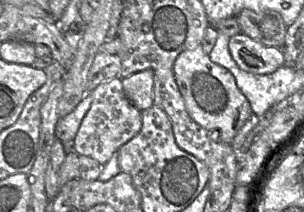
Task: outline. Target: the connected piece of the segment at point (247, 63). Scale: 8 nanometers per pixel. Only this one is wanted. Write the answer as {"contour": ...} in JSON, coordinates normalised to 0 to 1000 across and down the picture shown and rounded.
{"contour":[[[799,156],[760,170],[750,222],[780,307],[813,340],[888,349],[938,307],[924,226],[872,217]]]}

